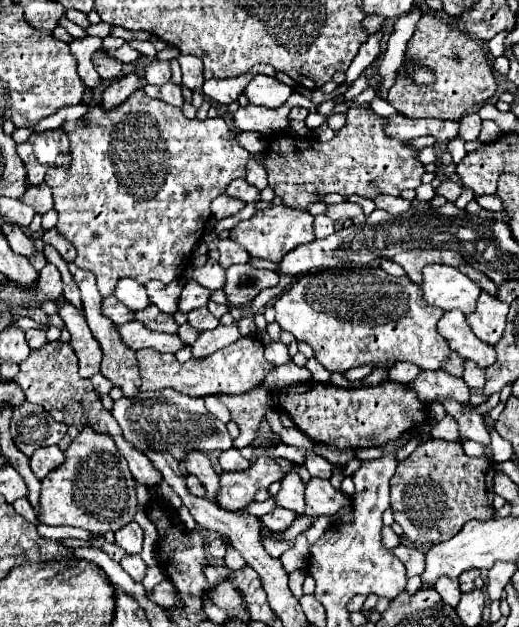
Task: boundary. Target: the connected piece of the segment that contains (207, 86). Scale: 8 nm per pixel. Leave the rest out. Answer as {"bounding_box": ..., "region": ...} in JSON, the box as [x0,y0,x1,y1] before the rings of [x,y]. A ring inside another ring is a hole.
{"bounding_box":[203,65,275,105],"region":[[[257,65],[253,69],[249,69],[245,75],[235,77],[235,79],[227,79],[227,81],[205,81],[203,83],[203,93],[221,103],[221,105],[231,105],[233,101],[237,101],[237,97],[243,93],[243,89],[251,83],[253,77],[257,77],[259,73],[267,73],[267,75],[275,75],[275,69],[271,65]]]}

